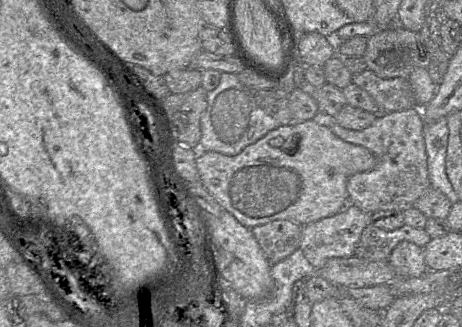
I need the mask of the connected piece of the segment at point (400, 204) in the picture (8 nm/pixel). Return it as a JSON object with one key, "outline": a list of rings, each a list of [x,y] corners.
{"outline":[[[414,107],[382,114],[377,116],[371,126],[361,131],[345,129],[337,124],[335,119],[327,122],[337,137],[368,149],[377,160],[373,170],[357,173],[349,178],[348,205],[354,205],[368,214],[381,210],[403,212],[414,207],[414,203],[431,187],[421,109]]]}

